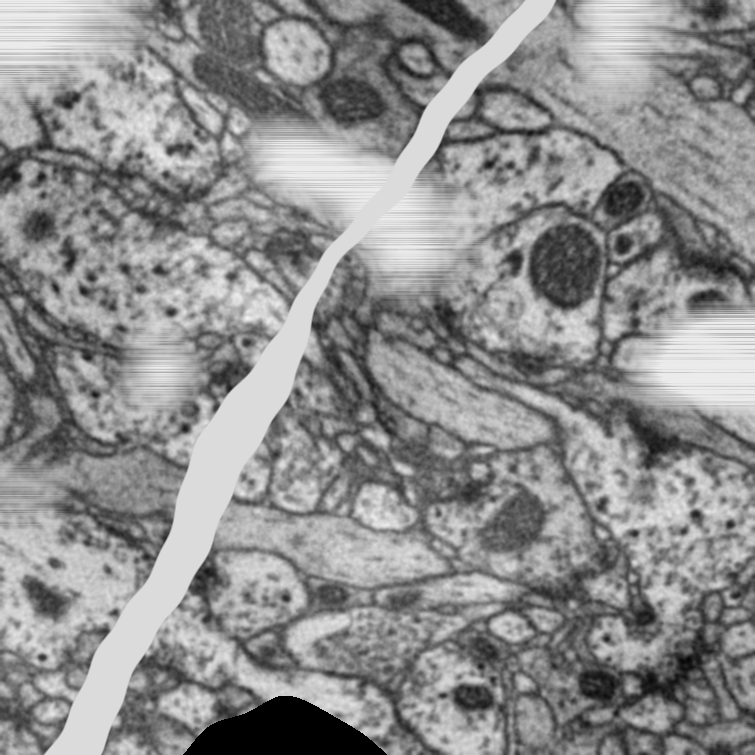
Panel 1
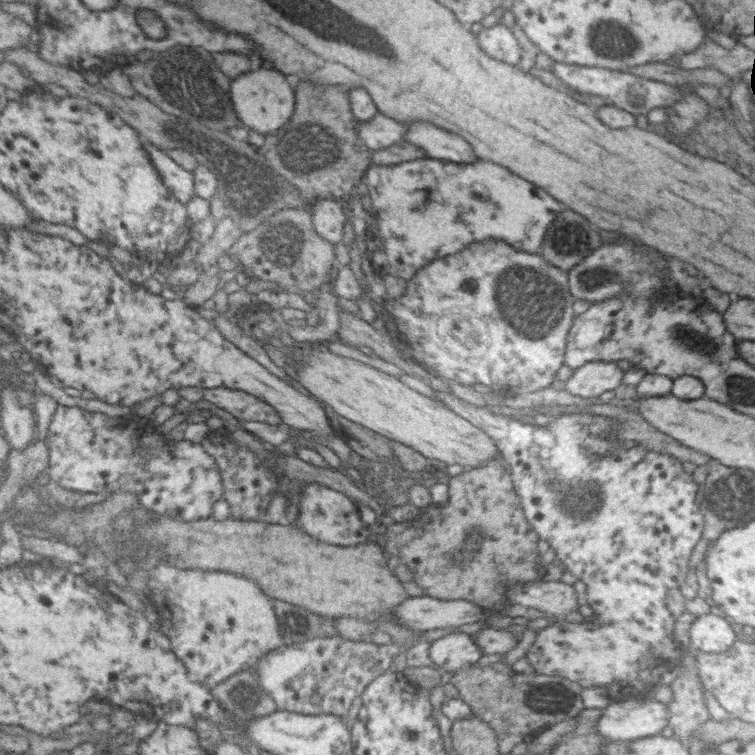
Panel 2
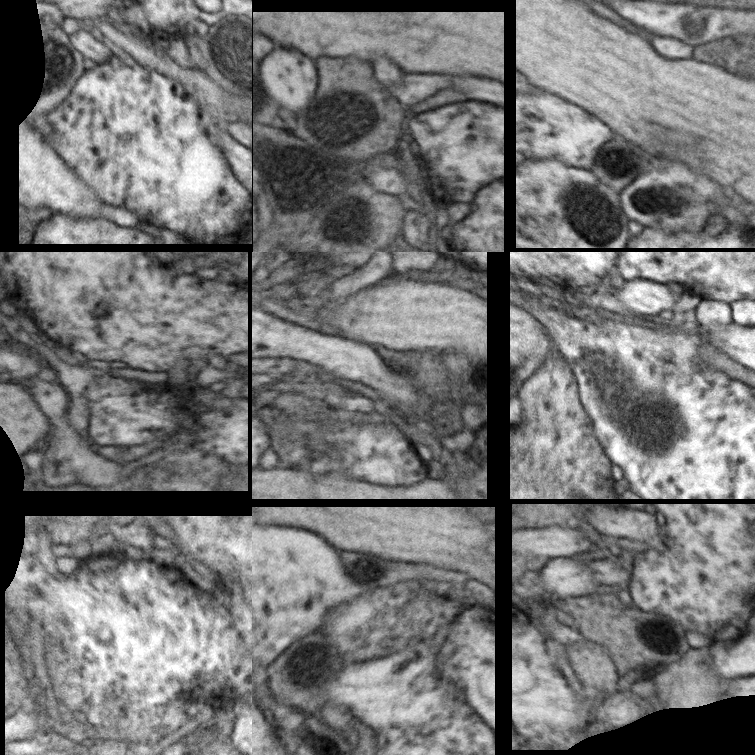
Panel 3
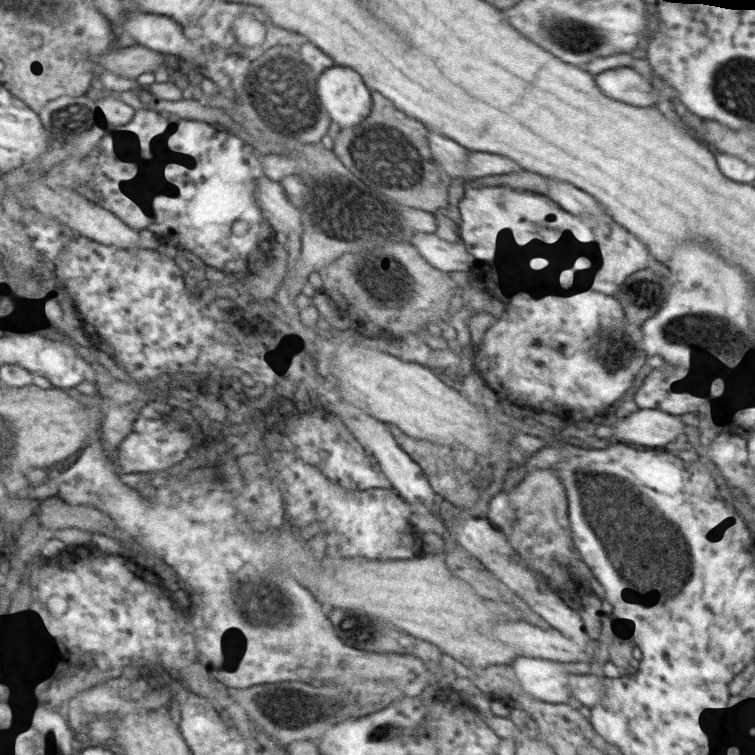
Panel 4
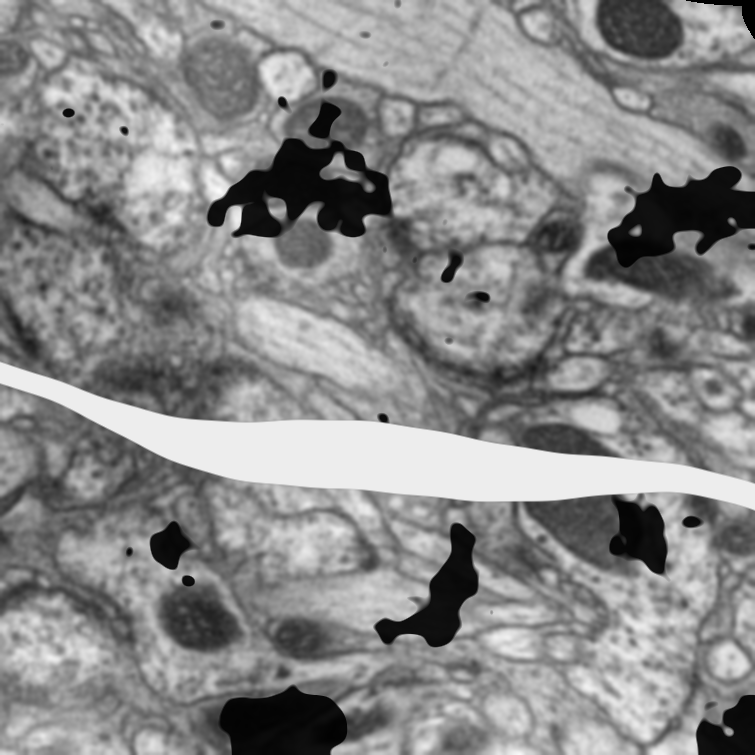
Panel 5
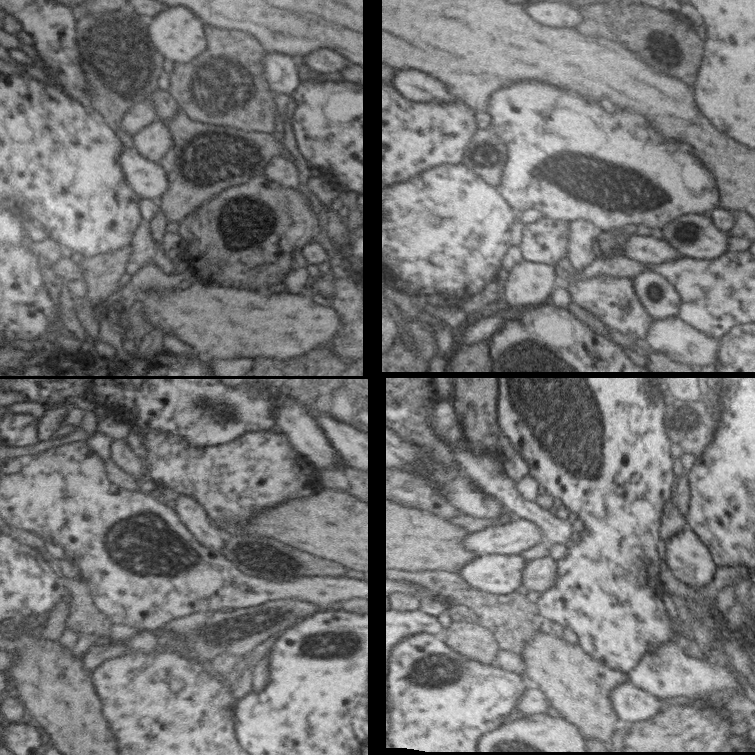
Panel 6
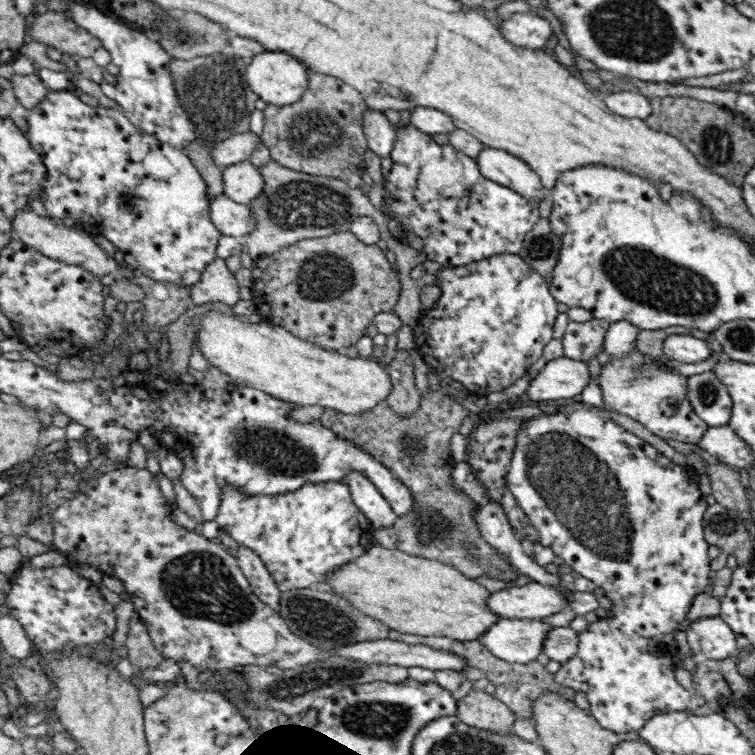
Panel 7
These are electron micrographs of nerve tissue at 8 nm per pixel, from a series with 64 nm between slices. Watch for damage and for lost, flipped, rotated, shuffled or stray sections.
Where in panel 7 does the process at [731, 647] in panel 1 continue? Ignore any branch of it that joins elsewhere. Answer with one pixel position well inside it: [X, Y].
[712, 637]

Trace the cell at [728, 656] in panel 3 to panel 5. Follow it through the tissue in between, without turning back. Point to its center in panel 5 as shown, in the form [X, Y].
[688, 747]

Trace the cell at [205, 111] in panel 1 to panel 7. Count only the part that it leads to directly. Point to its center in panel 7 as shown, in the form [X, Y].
[235, 220]

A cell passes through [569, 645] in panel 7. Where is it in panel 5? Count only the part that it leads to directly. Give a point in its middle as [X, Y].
[562, 647]

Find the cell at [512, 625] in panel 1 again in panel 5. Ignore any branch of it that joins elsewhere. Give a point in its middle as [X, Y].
[517, 643]

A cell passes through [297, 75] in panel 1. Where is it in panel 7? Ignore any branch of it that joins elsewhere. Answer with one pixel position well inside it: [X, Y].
[278, 78]

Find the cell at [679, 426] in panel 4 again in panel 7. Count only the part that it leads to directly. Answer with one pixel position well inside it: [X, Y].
[564, 379]

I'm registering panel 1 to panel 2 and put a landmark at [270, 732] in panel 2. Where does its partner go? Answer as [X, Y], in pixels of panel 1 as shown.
[295, 689]

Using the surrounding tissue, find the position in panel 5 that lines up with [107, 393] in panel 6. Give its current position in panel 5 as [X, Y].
[175, 402]

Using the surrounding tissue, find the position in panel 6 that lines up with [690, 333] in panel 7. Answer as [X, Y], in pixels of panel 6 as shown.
[641, 232]

